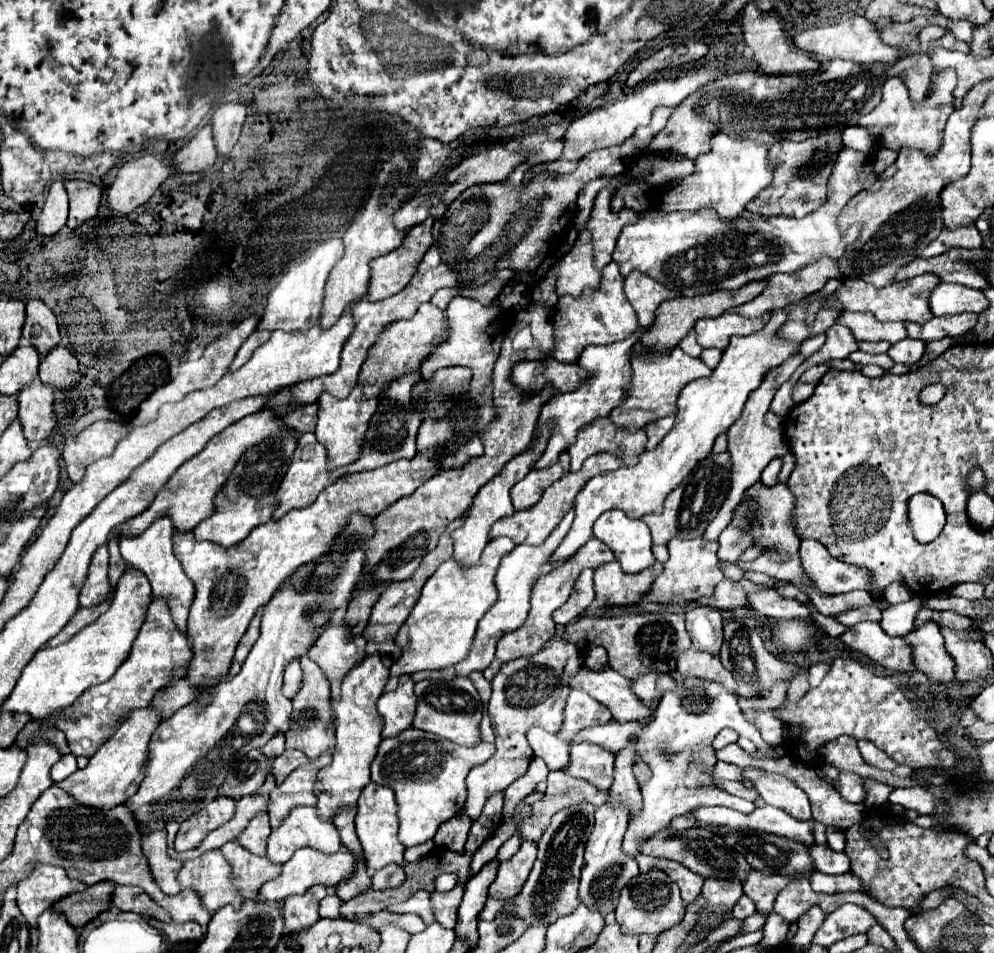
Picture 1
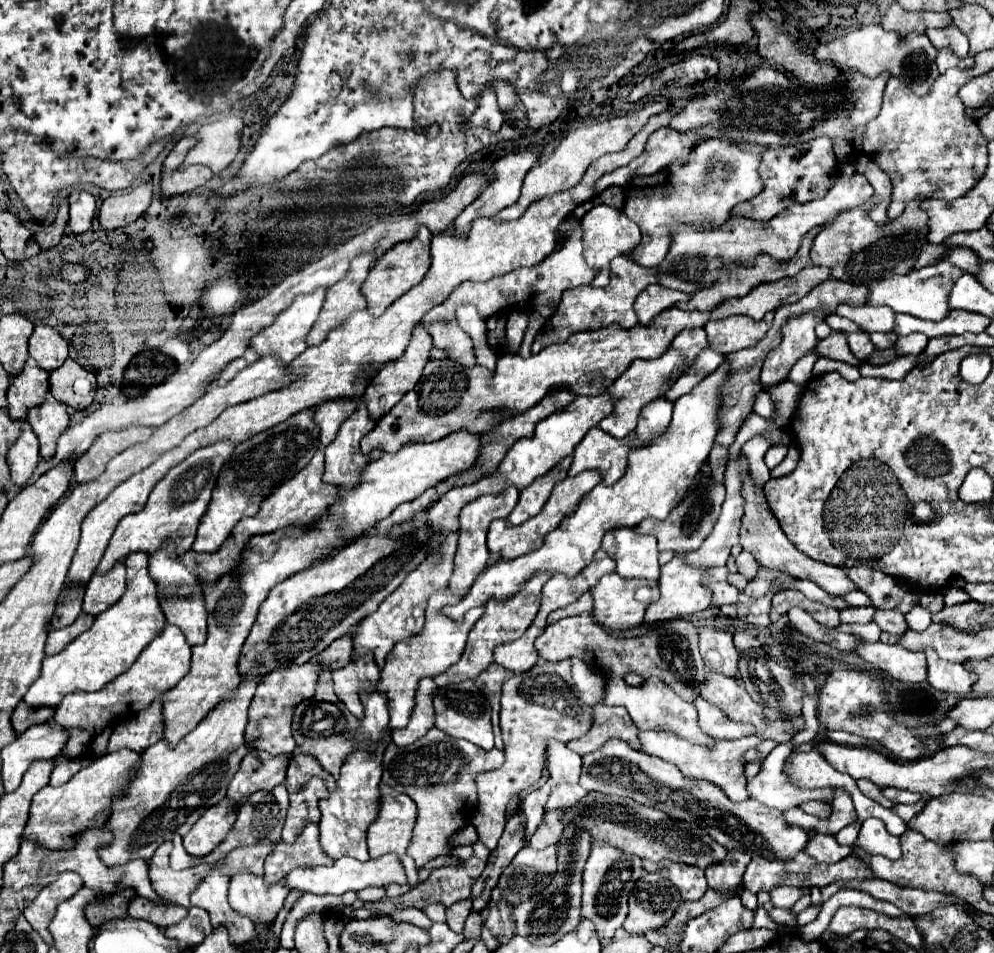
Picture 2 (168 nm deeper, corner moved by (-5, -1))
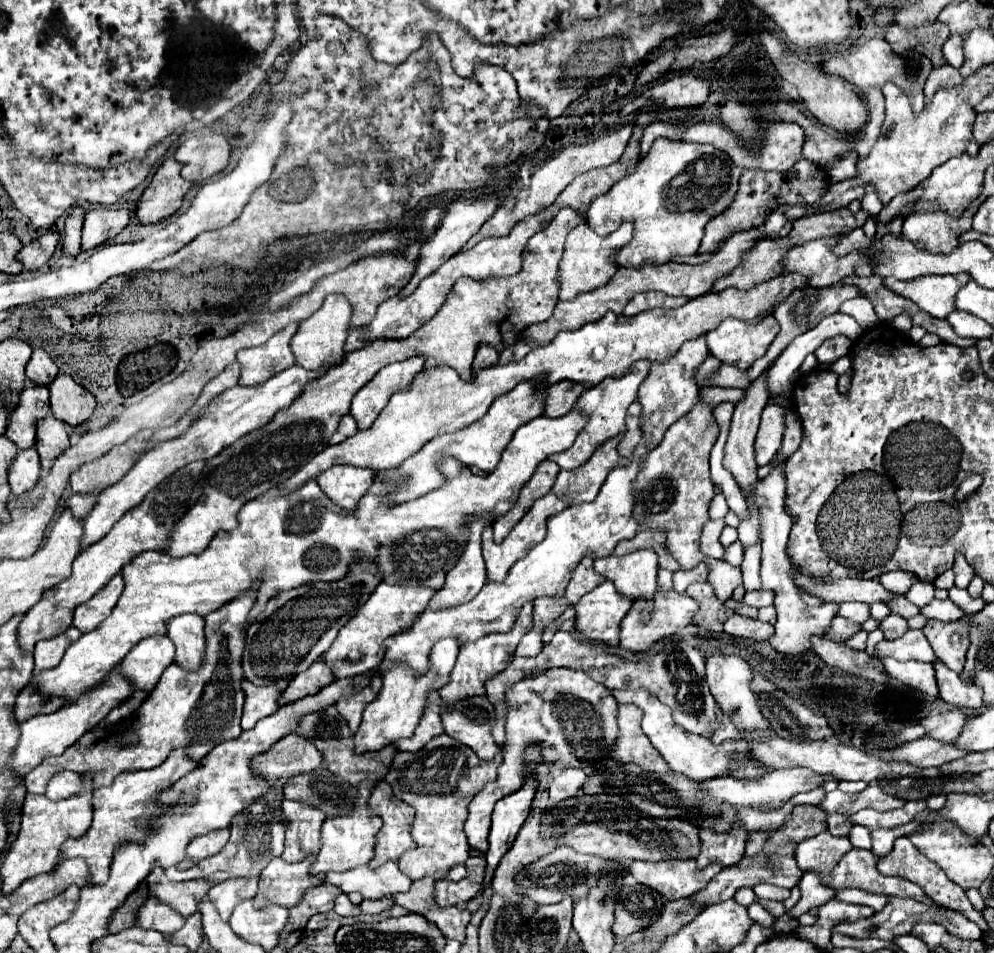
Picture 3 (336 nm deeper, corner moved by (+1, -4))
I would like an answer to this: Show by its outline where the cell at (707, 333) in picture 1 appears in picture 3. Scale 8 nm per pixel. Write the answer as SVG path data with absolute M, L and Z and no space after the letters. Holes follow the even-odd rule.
M766 316L754 326L738 318L726 318L714 330L706 332L706 342L710 354L740 370L748 370L758 356L766 354L776 334L778 322L774 316Z

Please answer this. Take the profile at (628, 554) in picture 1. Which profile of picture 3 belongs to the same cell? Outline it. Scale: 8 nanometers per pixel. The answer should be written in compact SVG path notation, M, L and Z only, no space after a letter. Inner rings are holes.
M636 550L626 556L604 556L594 560L598 574L614 582L616 590L634 600L646 598L652 600L656 592L656 572L658 556L654 550Z

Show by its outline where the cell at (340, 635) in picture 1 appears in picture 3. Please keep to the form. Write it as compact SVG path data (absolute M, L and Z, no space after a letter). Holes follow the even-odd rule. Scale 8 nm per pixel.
M372 674L370 678L370 684L364 686L364 688L358 688L354 694L350 696L342 696L338 702L336 702L336 708L338 712L346 718L348 726L352 732L358 730L360 726L360 720L362 720L362 712L364 712L364 706L376 698L376 692L382 688L382 680L378 674Z

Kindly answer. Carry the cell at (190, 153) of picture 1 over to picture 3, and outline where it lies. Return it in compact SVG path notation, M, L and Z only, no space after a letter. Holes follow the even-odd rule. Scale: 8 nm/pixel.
M166 158L138 202L138 220L142 224L154 224L172 216L192 186L194 182L180 176L180 164L174 158Z

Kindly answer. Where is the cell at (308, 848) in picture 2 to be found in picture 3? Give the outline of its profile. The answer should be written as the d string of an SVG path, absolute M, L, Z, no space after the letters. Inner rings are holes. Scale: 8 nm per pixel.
M306 856L302 862L284 862L282 858L270 860L270 864L260 874L260 890L254 898L256 908L264 908L274 902L292 908L300 902L302 894L310 886L322 884L324 876L312 876L310 866L314 856Z

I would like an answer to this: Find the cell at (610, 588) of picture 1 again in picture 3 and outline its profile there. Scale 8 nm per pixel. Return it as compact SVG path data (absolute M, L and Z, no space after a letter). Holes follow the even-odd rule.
M610 580L598 584L592 592L584 594L576 608L576 630L590 642L604 642L618 646L620 622L628 614L634 598L616 592Z

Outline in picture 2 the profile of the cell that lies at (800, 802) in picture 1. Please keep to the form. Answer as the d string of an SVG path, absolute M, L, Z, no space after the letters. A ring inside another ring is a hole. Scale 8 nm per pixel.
M808 801L806 805L800 805L800 809L804 813L808 813L808 815L818 817L818 819L828 819L830 813L832 813L832 807L828 803L820 803L820 801L816 801L816 803L814 801Z

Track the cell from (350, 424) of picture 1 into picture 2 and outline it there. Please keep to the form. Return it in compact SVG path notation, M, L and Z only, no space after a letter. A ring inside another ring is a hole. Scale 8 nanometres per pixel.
M360 401L358 409L352 417L348 417L336 439L324 449L326 455L326 471L324 481L334 487L352 489L360 481L360 473L364 465L380 459L380 451L372 451L370 455L360 453L360 439L374 429L374 421L368 417L366 405Z

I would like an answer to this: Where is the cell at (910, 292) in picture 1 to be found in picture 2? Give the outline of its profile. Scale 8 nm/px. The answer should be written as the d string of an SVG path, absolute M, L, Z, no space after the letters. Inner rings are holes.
M938 261L932 267L924 267L920 271L912 271L906 275L896 275L890 279L880 279L870 283L870 305L888 305L896 313L908 313L918 319L928 319L928 321L940 321L950 313L948 305L948 295L958 277L962 277L964 271L956 269L948 261Z

